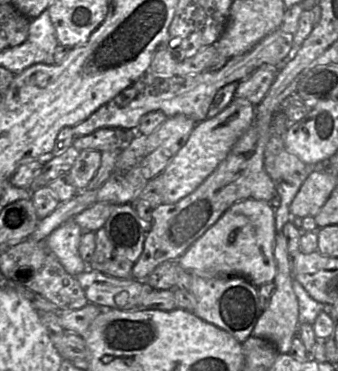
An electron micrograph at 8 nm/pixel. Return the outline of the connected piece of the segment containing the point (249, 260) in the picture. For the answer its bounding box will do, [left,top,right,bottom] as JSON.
[178,199,275,288]

